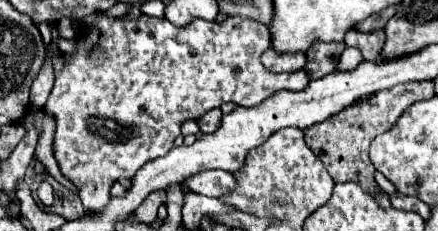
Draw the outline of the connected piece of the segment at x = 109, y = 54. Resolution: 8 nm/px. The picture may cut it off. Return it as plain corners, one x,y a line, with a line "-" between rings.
102,16
100,22
92,28
88,28
88,32
80,38
76,54
58,54
52,58
54,62
54,74
56,74
56,82
52,88
52,94
44,106
44,112
54,116
56,120
56,138
54,138
54,156
60,164
62,174
80,190
80,200
86,212
100,212
106,208
108,200
110,200
110,188
116,180
132,180
132,176
150,160
164,156
166,152
170,152
176,136
180,136
180,124
184,120
196,120
202,114
206,114
212,108
220,108
226,102
234,102
238,106
256,106
262,100
266,100
268,96
272,96
278,90
304,90
310,82
308,72
300,70
300,72
284,72
284,74
272,74
268,72
262,62
260,56
262,52
268,48
268,28
258,22
258,20
250,20
250,18
240,18
240,16
228,16
224,22
208,22
208,20
194,20
192,24
184,26
184,28
176,28
174,24
170,24
166,18
152,18
152,16
140,16
138,20
122,20
122,18
110,18
110,16

